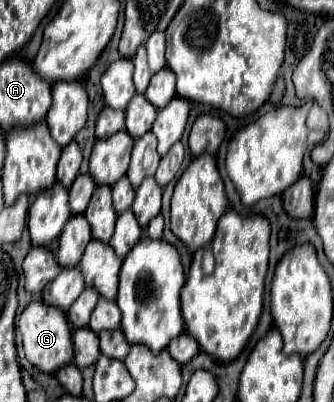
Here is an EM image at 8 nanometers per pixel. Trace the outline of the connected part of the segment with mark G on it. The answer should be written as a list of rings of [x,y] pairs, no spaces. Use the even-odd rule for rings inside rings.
[[[34,301],[20,315],[18,329],[20,329],[20,335],[22,335],[26,359],[38,371],[48,373],[48,375],[54,375],[56,369],[60,369],[60,365],[72,363],[72,357],[74,357],[74,349],[72,349],[72,329],[68,325],[66,315],[60,309],[50,307],[46,303],[42,303],[42,301]]]

